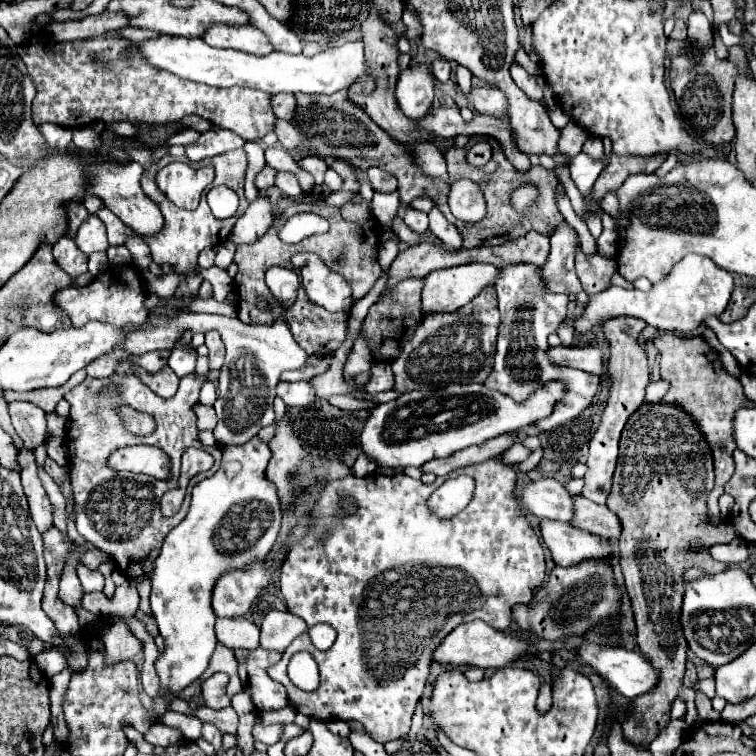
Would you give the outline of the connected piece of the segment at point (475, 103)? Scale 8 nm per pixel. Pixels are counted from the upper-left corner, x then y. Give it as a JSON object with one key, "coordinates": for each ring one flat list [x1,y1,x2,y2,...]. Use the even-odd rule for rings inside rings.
{"coordinates":[[476,86,470,90,470,94,466,98,476,112,494,114,494,116,502,116,508,112,506,110,508,102,504,98,504,92,494,86]]}

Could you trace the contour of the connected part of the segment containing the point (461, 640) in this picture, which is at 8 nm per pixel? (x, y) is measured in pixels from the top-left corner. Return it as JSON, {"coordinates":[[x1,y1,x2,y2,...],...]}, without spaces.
{"coordinates":[[472,620,456,626,432,652,434,662,452,668,502,668,526,652,526,642,494,630,482,620]]}

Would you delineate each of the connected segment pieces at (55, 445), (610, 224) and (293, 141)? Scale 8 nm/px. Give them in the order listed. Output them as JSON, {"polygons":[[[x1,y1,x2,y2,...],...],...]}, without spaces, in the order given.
{"polygons":[[[56,436,50,438,50,442,48,442,48,456,54,462,58,462,60,466,68,464,68,450,64,446,64,438,56,438]],[[602,214,602,224,604,224,604,232,596,240,598,254,604,258,614,258,616,250,618,250,618,234,616,234,614,220,608,214]],[[278,118,274,122,274,132,286,150,296,150,296,146,300,146,300,142,302,142,302,134,298,134,298,130,282,118]]]}

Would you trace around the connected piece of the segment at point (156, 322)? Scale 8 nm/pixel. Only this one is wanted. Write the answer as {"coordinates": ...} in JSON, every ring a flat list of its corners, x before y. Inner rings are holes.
{"coordinates":[[186,312,178,314,176,318,152,318,142,324,138,332,132,332,126,342,122,342,124,350,128,350,132,356,152,352,152,350,170,350,174,348,176,338,184,330,192,332,206,332,206,330,218,330,222,336,222,342,226,346,226,358,224,366,220,368,220,384,218,384,218,400,214,404,218,424,214,428,216,442,220,446,230,444,244,444,252,440,260,428,274,424,274,390,278,384,278,376,282,370,300,370,306,366,308,356,298,346,298,342,292,338,288,326,278,318,272,326,248,326,240,322,238,318,218,316,218,314,196,314]]}

